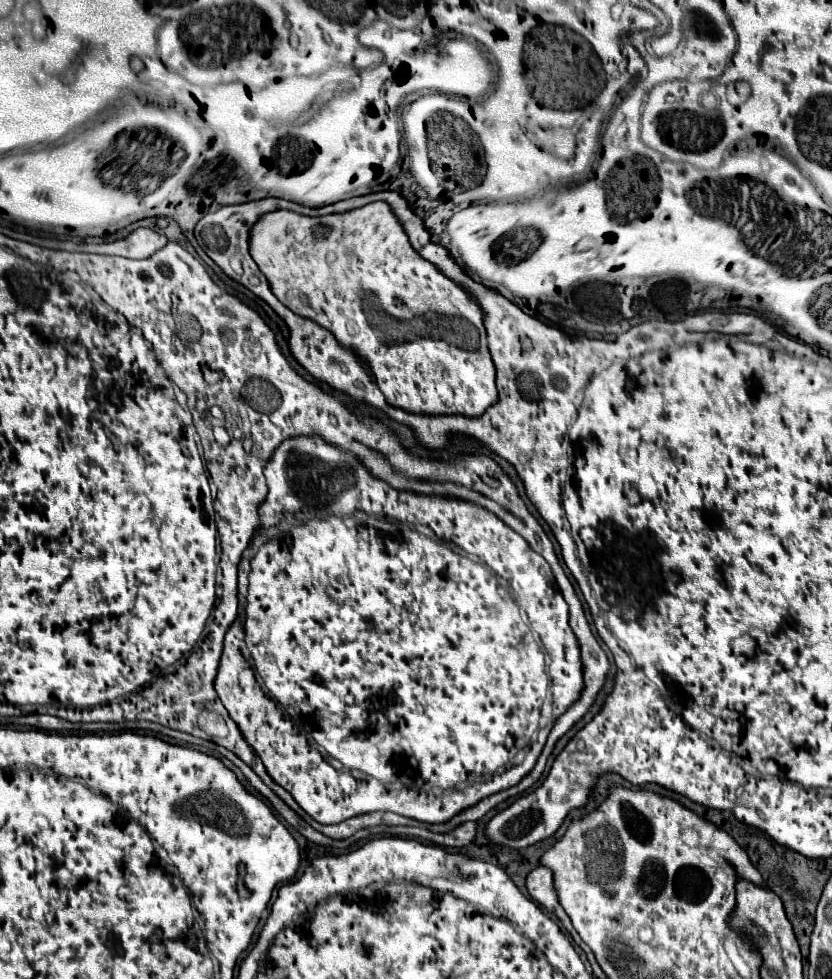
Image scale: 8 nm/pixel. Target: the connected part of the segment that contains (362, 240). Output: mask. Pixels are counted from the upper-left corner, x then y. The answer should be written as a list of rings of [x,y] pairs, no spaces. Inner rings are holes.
[[[372,202],[362,206],[362,208],[348,210],[348,212],[342,212],[342,214],[330,214],[330,216],[302,216],[302,214],[296,214],[296,212],[290,212],[290,210],[268,212],[252,228],[250,254],[252,254],[254,262],[258,264],[258,268],[262,270],[262,274],[266,274],[274,296],[284,306],[288,306],[292,312],[296,312],[300,316],[306,316],[306,318],[312,318],[314,322],[320,322],[320,326],[332,330],[332,334],[336,334],[336,338],[340,338],[340,342],[344,342],[346,346],[352,346],[352,350],[360,350],[360,354],[364,354],[364,358],[368,358],[368,364],[372,366],[372,372],[376,374],[376,382],[378,382],[380,390],[384,392],[388,404],[400,406],[404,410],[412,410],[412,412],[418,412],[418,414],[466,414],[466,416],[476,416],[476,414],[484,414],[484,410],[488,406],[492,406],[492,402],[496,402],[496,384],[494,384],[496,370],[494,370],[492,358],[488,354],[486,330],[484,330],[484,324],[482,324],[484,314],[480,314],[480,308],[476,308],[476,302],[472,302],[464,294],[464,290],[460,290],[458,284],[452,284],[452,280],[444,278],[430,262],[424,260],[412,248],[400,220],[396,218],[396,214],[392,214],[392,210],[386,202]]]

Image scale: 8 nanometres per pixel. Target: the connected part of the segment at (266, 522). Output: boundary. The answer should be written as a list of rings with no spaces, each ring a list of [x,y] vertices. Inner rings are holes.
[[[294,436],[294,438],[286,438],[286,440],[284,440],[284,442],[282,442],[282,444],[280,444],[280,446],[278,446],[278,448],[276,448],[276,450],[274,450],[274,452],[272,452],[272,456],[270,456],[270,460],[268,460],[268,462],[266,462],[266,466],[264,466],[264,476],[266,476],[266,482],[268,482],[268,494],[266,494],[266,498],[264,498],[264,500],[262,500],[262,502],[260,502],[260,506],[258,506],[258,516],[260,516],[260,524],[262,524],[262,534],[256,534],[256,536],[254,536],[254,538],[252,538],[252,542],[250,542],[250,554],[248,554],[248,556],[242,556],[242,560],[240,560],[240,564],[238,564],[238,600],[240,600],[240,606],[238,606],[238,616],[242,616],[242,618],[244,618],[244,606],[246,606],[246,622],[244,622],[244,634],[240,634],[240,624],[238,624],[238,622],[232,622],[232,626],[230,626],[230,628],[228,628],[228,632],[226,632],[226,636],[224,636],[224,650],[222,650],[222,658],[220,658],[220,666],[218,666],[218,672],[216,672],[216,678],[214,678],[214,690],[216,690],[216,694],[218,694],[218,698],[220,698],[220,700],[222,700],[222,704],[224,704],[224,708],[226,708],[226,710],[228,710],[228,714],[230,714],[230,718],[232,718],[232,720],[234,720],[234,722],[236,722],[236,726],[238,726],[238,728],[240,728],[240,732],[242,732],[242,736],[244,736],[244,740],[246,740],[246,742],[248,742],[248,746],[250,746],[250,748],[252,748],[252,750],[254,750],[254,752],[256,752],[256,754],[258,754],[258,758],[260,758],[260,760],[262,760],[262,762],[264,762],[264,766],[266,766],[266,772],[268,772],[268,774],[270,774],[270,778],[272,778],[272,780],[274,780],[274,782],[276,782],[276,784],[280,784],[280,786],[282,786],[282,788],[284,788],[284,790],[286,790],[286,792],[288,792],[288,794],[290,794],[290,796],[292,796],[292,798],[294,798],[294,800],[296,800],[296,802],[298,802],[298,806],[300,806],[300,808],[302,808],[302,810],[304,810],[304,812],[306,812],[306,814],[310,814],[310,816],[312,816],[312,818],[314,818],[314,820],[316,820],[316,822],[320,822],[320,824],[340,824],[340,822],[344,822],[344,820],[348,820],[348,818],[352,818],[352,816],[356,816],[356,814],[364,814],[364,812],[374,812],[374,810],[390,810],[390,812],[396,812],[396,814],[400,814],[400,816],[406,816],[406,818],[414,818],[414,820],[418,820],[418,822],[428,822],[428,824],[440,824],[440,822],[442,822],[442,824],[444,824],[444,822],[448,822],[448,820],[450,820],[450,818],[454,818],[454,816],[458,816],[458,814],[460,814],[460,812],[462,812],[462,810],[466,810],[466,808],[468,808],[468,806],[474,806],[474,804],[476,804],[476,802],[480,802],[480,800],[482,800],[482,798],[486,798],[486,796],[492,796],[492,794],[496,794],[496,792],[500,792],[500,790],[506,790],[506,788],[510,788],[510,786],[516,786],[516,784],[518,784],[518,782],[520,782],[520,780],[522,780],[522,778],[524,778],[524,776],[526,776],[526,774],[530,774],[530,770],[532,770],[532,768],[534,768],[534,766],[536,766],[536,760],[538,760],[538,756],[540,756],[540,752],[542,752],[542,748],[544,748],[544,744],[546,744],[546,736],[548,736],[548,734],[540,734],[540,731],[541,731],[541,730],[543,730],[543,729],[546,729],[546,728],[547,728],[547,727],[549,727],[549,726],[550,726],[550,723],[551,723],[551,721],[553,721],[553,725],[554,725],[554,723],[555,723],[555,720],[556,720],[556,719],[557,719],[557,718],[558,718],[558,717],[556,717],[556,716],[560,716],[560,714],[564,714],[564,712],[566,712],[566,710],[568,710],[568,708],[570,708],[570,704],[574,704],[574,702],[576,702],[576,700],[578,700],[578,698],[580,698],[580,692],[582,692],[582,690],[584,690],[584,674],[582,674],[582,660],[580,660],[580,644],[578,644],[578,638],[576,638],[576,636],[574,636],[574,632],[572,632],[572,628],[570,628],[570,624],[568,624],[568,604],[566,604],[566,600],[564,600],[564,598],[562,598],[562,594],[560,594],[560,590],[558,590],[558,586],[556,586],[556,580],[554,580],[554,574],[552,574],[552,570],[550,570],[550,566],[548,566],[548,562],[546,562],[546,560],[544,560],[544,558],[542,558],[542,556],[540,556],[540,554],[538,554],[538,552],[534,552],[534,550],[532,550],[532,548],[530,548],[530,544],[528,544],[528,542],[526,542],[526,540],[524,540],[524,538],[522,538],[522,536],[520,536],[520,534],[516,534],[516,532],[514,532],[514,530],[512,530],[512,528],[510,528],[510,526],[506,526],[506,524],[504,524],[504,522],[502,522],[502,520],[500,520],[500,518],[498,518],[498,516],[494,516],[494,514],[492,514],[492,512],[488,512],[488,510],[486,510],[486,508],[482,508],[482,506],[476,506],[476,504],[472,504],[472,502],[466,502],[466,500],[460,500],[460,498],[454,498],[454,496],[426,496],[426,494],[416,494],[416,492],[400,492],[400,490],[394,490],[394,488],[392,488],[392,486],[390,486],[390,484],[386,484],[386,482],[384,482],[384,480],[380,480],[380,478],[376,478],[376,476],[374,476],[374,474],[372,474],[372,472],[370,472],[370,470],[368,470],[368,468],[366,468],[366,466],[364,466],[364,464],[362,464],[362,462],[360,462],[360,460],[358,460],[358,458],[356,458],[356,456],[354,456],[354,454],[352,454],[352,452],[348,452],[348,450],[340,450],[340,448],[338,448],[338,446],[332,446],[332,444],[330,444],[330,442],[326,442],[326,440],[324,440],[324,438],[320,438],[320,436]],[[284,510],[288,510],[288,512],[295,512],[295,513],[294,513],[294,515],[293,515],[293,516],[294,516],[294,517],[295,517],[295,518],[296,518],[296,519],[297,519],[297,517],[298,517],[298,516],[300,516],[300,515],[301,515],[301,514],[303,514],[303,520],[300,520],[300,521],[299,521],[299,519],[298,519],[298,522],[296,522],[296,525],[295,525],[295,526],[292,526],[292,528],[290,528],[290,532],[288,532],[288,534],[284,534],[284,536],[282,536],[282,538],[280,538],[280,540],[274,540],[274,542],[266,542],[266,536],[264,536],[264,526],[268,526],[268,528],[270,528],[270,526],[276,526],[276,524],[278,524],[278,522],[280,522],[280,520],[282,520],[282,518],[284,518]],[[411,524],[424,524],[424,526],[430,526],[430,528],[432,528],[432,530],[434,530],[434,534],[436,534],[436,537],[437,537],[437,538],[430,538],[430,537],[428,537],[428,536],[425,536],[425,535],[424,535],[424,534],[420,534],[420,532],[418,532],[418,530],[417,530],[417,529],[416,529],[416,527],[417,527],[417,526],[421,526],[421,525],[416,525],[416,526],[412,526],[412,525],[411,525]],[[242,638],[244,638],[244,642],[246,642],[246,648],[248,648],[248,652],[250,652],[250,658],[252,658],[252,662],[254,662],[254,670],[252,670],[252,666],[250,666],[250,662],[248,662],[248,660],[246,660],[246,658],[244,658],[244,654],[242,654]],[[258,683],[259,683],[259,685],[260,685],[260,686],[261,686],[261,687],[262,687],[262,688],[263,688],[263,689],[265,689],[265,690],[266,690],[266,692],[267,692],[267,693],[268,693],[268,694],[270,694],[270,696],[272,696],[272,698],[274,698],[274,700],[276,700],[276,702],[278,702],[278,704],[280,704],[280,708],[282,708],[282,710],[284,710],[284,712],[286,712],[286,714],[288,714],[288,716],[290,716],[290,718],[286,718],[286,716],[284,716],[284,714],[282,714],[282,710],[280,710],[280,708],[278,708],[278,704],[276,704],[276,702],[274,702],[274,700],[272,700],[272,698],[270,698],[270,696],[268,696],[268,694],[266,694],[266,692],[264,692],[264,690],[262,690],[262,688],[260,688],[260,686],[258,686]],[[318,746],[320,746],[320,748],[322,748],[322,752],[324,752],[324,754],[326,754],[326,756],[330,756],[330,758],[334,758],[334,760],[338,760],[338,762],[340,762],[340,764],[342,764],[342,766],[344,766],[344,768],[348,768],[348,770],[360,770],[360,772],[364,772],[364,774],[368,774],[368,776],[372,776],[372,778],[376,778],[376,780],[380,780],[380,782],[402,782],[402,784],[404,784],[404,786],[408,786],[408,788],[412,788],[412,792],[410,792],[410,790],[408,790],[408,788],[404,788],[404,786],[402,786],[402,788],[400,788],[400,790],[392,790],[392,792],[390,792],[390,790],[386,790],[386,786],[384,786],[384,784],[380,784],[380,782],[378,782],[378,784],[376,784],[376,786],[372,786],[372,784],[370,784],[370,782],[364,782],[364,780],[354,780],[354,778],[352,778],[352,776],[350,776],[350,774],[340,774],[340,772],[338,772],[338,770],[334,770],[334,768],[332,768],[332,766],[330,766],[330,764],[328,764],[328,762],[326,762],[326,760],[324,760],[324,758],[322,758],[322,756],[320,756],[320,752],[318,752]],[[524,746],[528,746],[528,750],[524,750],[524,756],[522,756],[522,758],[520,758],[520,762],[514,762],[514,760],[516,760],[516,756],[518,756],[518,754],[520,754],[520,748],[524,748]],[[432,790],[440,790],[440,792],[442,792],[442,796],[434,796],[434,794],[430,794],[430,792],[432,792]]]

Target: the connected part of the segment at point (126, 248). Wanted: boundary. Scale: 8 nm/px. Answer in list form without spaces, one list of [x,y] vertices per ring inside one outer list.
[[[138,228],[132,234],[128,234],[124,240],[104,242],[104,254],[124,256],[124,258],[148,258],[166,244],[168,240],[162,234],[150,228]]]

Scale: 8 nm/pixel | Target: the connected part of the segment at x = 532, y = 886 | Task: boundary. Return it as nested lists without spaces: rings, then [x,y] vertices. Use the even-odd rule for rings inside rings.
[[[538,866],[536,870],[532,870],[532,872],[528,874],[526,886],[528,886],[530,896],[532,896],[536,902],[540,902],[548,912],[554,912],[554,914],[558,916],[558,920],[560,920],[560,922],[564,924],[564,928],[570,932],[570,936],[574,938],[574,942],[576,942],[584,952],[588,952],[588,960],[594,962],[594,954],[592,954],[590,948],[582,942],[582,938],[580,938],[578,932],[574,930],[574,926],[572,926],[568,914],[564,912],[564,908],[562,908],[560,902],[558,902],[558,894],[556,894],[556,888],[554,888],[554,874],[552,874],[552,870],[546,868],[546,866]]]

